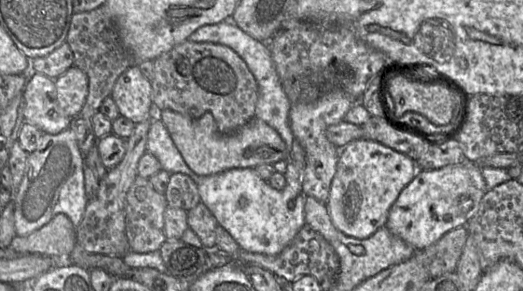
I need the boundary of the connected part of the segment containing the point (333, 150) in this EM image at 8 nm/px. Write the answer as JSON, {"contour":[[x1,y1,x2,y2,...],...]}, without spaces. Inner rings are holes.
{"contour":[[330,91,314,101,295,103,289,111,289,124,294,138,300,143,305,154,305,168,302,173,302,194,326,203,333,177,337,170,337,163,342,148,336,147,326,137,326,130,330,125,343,121,346,113,354,105,343,91]]}

